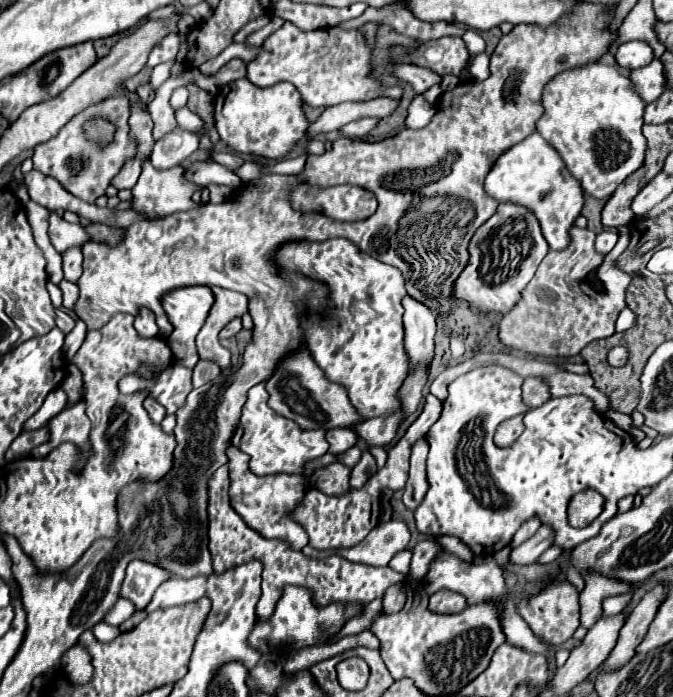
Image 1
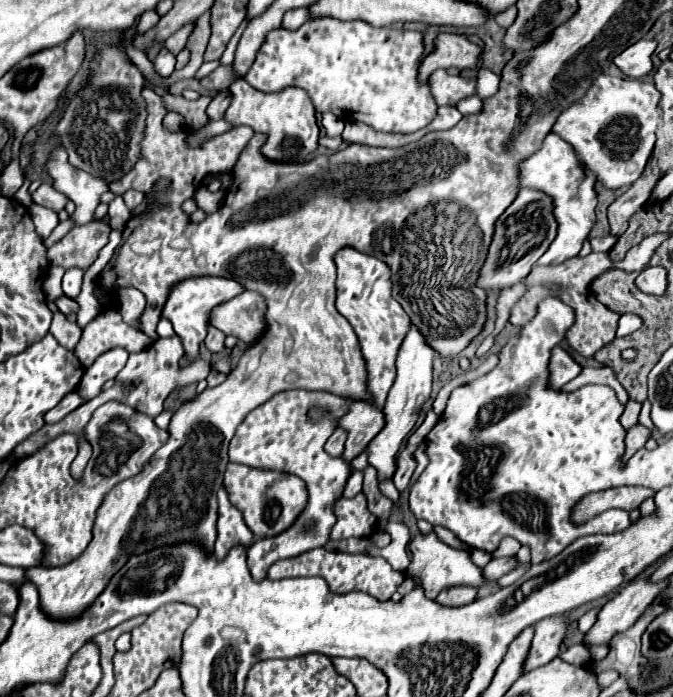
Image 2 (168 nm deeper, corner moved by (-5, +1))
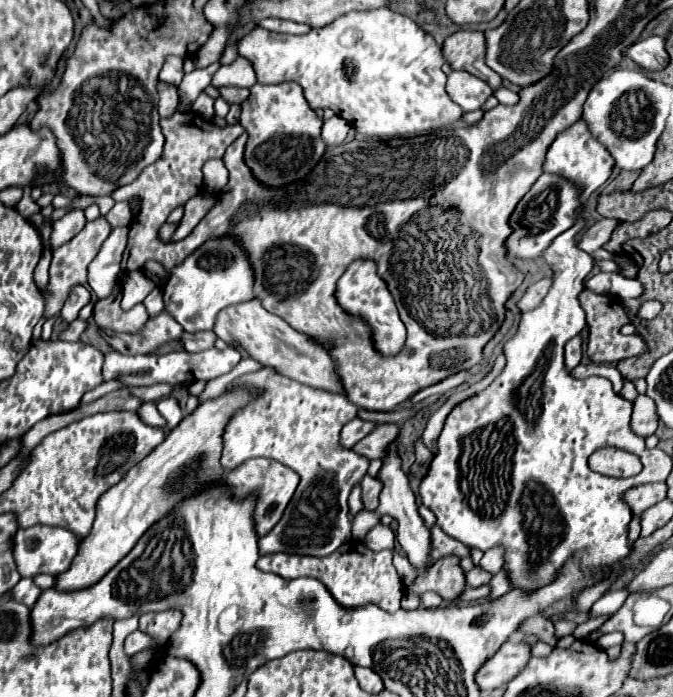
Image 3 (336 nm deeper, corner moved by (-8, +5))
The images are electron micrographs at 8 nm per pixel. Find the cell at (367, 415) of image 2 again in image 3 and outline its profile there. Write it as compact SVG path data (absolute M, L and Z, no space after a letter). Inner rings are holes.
M395 423L391 425L377 425L365 439L361 439L353 451L367 457L367 459L385 459L389 445L397 439L399 427Z

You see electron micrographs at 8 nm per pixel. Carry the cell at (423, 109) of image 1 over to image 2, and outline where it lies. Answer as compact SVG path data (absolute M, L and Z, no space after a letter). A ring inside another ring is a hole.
M314 19L296 31L284 27L270 31L244 79L264 93L282 91L284 87L302 87L318 113L330 111L342 121L362 121L382 133L414 133L426 127L436 117L438 109L428 85L418 83L422 49L422 35L416 31L404 33L388 27L372 27L364 21Z

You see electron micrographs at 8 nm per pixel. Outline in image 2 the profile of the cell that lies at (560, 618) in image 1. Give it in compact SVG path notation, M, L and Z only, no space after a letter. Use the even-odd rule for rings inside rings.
M568 613L540 619L534 627L534 639L532 639L532 647L530 647L530 655L526 659L524 671L536 669L552 661L560 653L560 645L568 633L568 627L570 627Z

